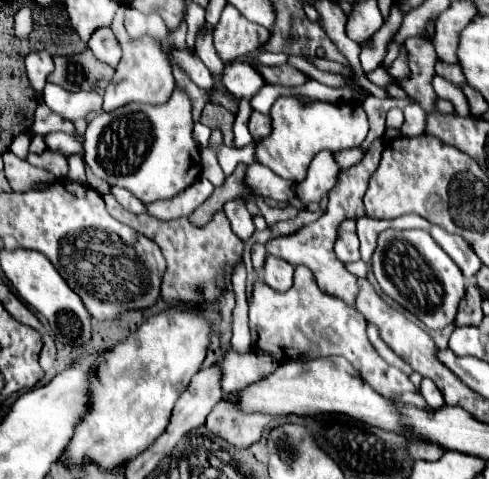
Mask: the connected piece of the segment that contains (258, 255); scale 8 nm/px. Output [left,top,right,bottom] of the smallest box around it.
[252,242,266,270]

